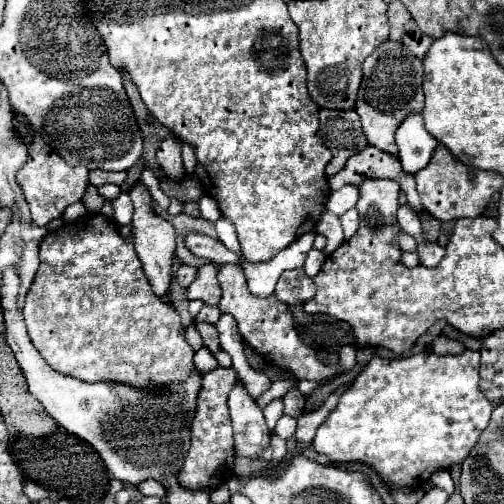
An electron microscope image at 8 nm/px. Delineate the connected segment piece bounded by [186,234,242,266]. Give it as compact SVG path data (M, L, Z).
M188 234L186 236L186 246L190 248L192 254L212 260L214 264L242 264L242 256L230 252L220 240L208 238L204 234Z

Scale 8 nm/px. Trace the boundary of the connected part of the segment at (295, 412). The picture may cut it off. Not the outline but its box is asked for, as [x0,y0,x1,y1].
[282,388,306,418]

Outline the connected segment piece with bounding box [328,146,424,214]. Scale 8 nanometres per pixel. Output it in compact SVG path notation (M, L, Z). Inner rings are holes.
M368 146L366 150L362 150L360 154L352 156L348 160L348 164L344 166L344 170L338 174L338 176L332 176L328 178L330 182L330 188L332 190L338 190L340 186L344 184L362 184L364 178L370 178L370 176L390 176L390 178L396 178L404 190L404 194L408 196L408 204L418 212L422 214L422 202L420 202L420 196L416 192L416 184L414 184L414 176L412 174L404 174L398 160L374 146Z

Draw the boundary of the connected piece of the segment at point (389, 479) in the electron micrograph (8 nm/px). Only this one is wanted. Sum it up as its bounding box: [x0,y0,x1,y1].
[314,350,494,488]

